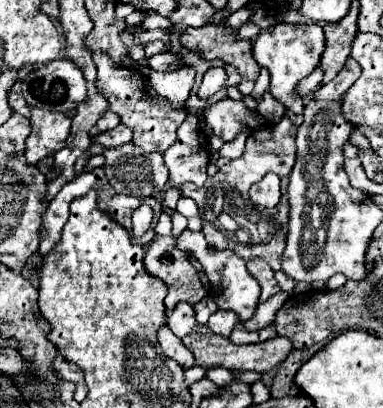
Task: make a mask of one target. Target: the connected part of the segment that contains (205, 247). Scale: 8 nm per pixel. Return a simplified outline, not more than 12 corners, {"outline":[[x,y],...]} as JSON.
{"outline":[[183,231],[175,245],[191,253],[219,309],[249,319],[259,283],[233,251],[211,251],[203,233]]}

